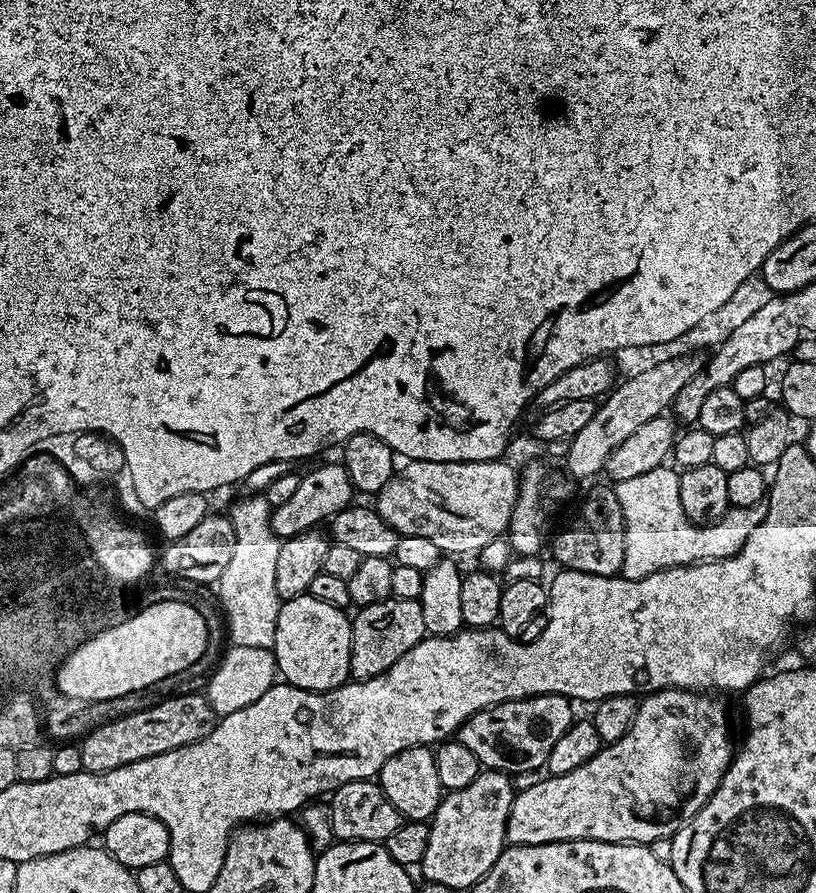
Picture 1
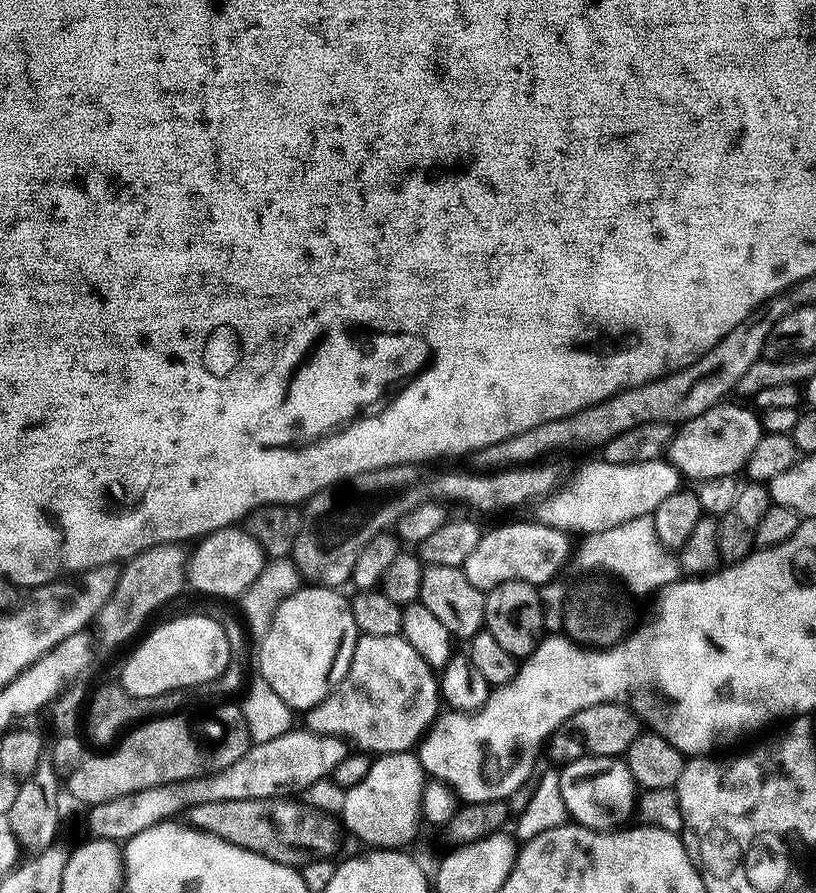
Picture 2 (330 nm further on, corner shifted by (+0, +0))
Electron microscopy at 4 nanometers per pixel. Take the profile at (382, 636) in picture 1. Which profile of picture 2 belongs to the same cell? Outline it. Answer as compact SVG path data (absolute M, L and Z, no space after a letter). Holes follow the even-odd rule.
M361 635L354 646L354 654L350 658L350 666L346 670L344 679L336 683L325 700L307 709L306 728L307 731L327 736L343 736L355 747L357 744L360 747L357 749L364 754L407 752L419 745L424 733L436 719L437 692L437 673L402 635L386 638Z

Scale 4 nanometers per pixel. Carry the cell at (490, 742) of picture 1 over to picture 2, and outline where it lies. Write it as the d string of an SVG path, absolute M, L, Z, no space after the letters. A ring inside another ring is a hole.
M599 704L578 710L561 728L556 729L546 741L546 756L556 763L556 766L569 764L577 760L582 749L590 756L623 757L634 738L642 731L642 721L626 704ZM580 744L584 748L580 748Z

